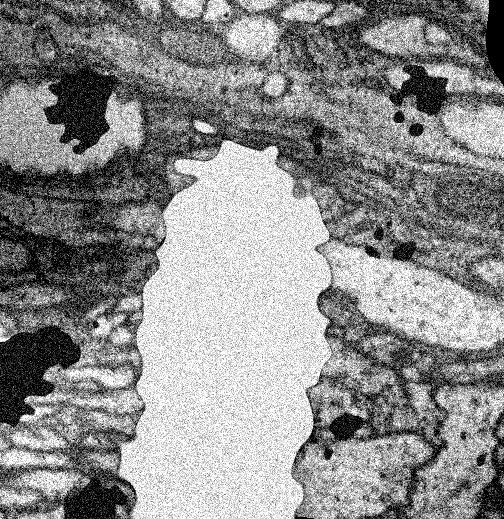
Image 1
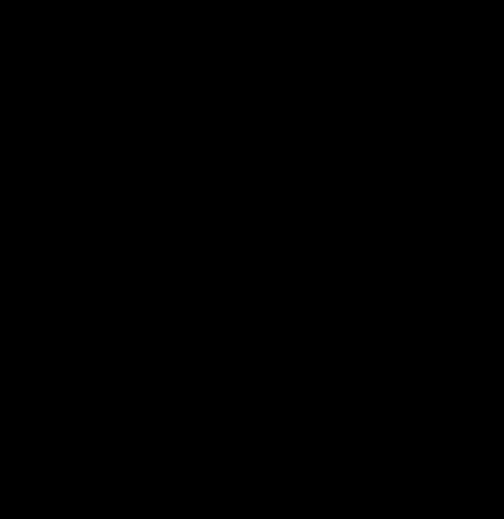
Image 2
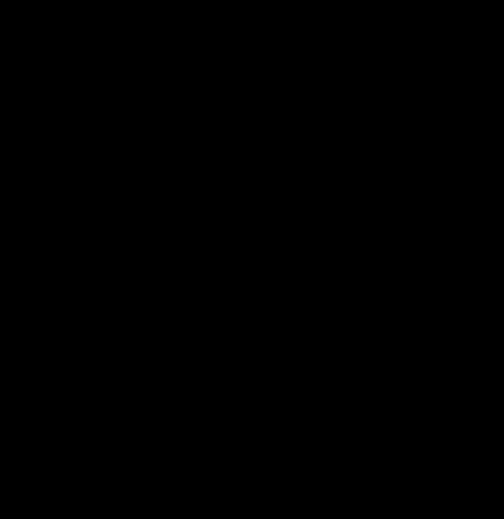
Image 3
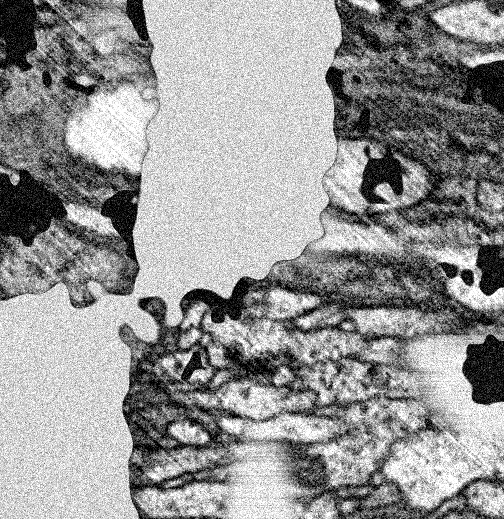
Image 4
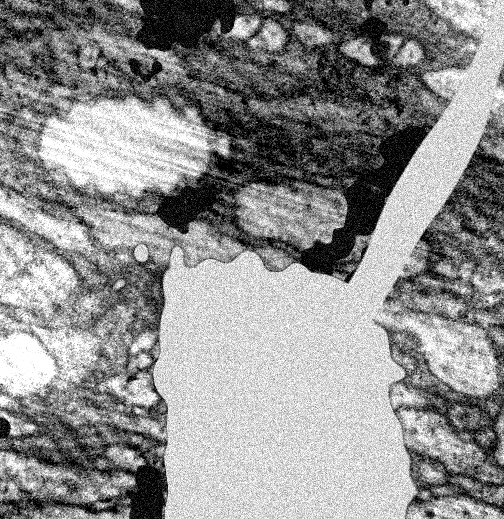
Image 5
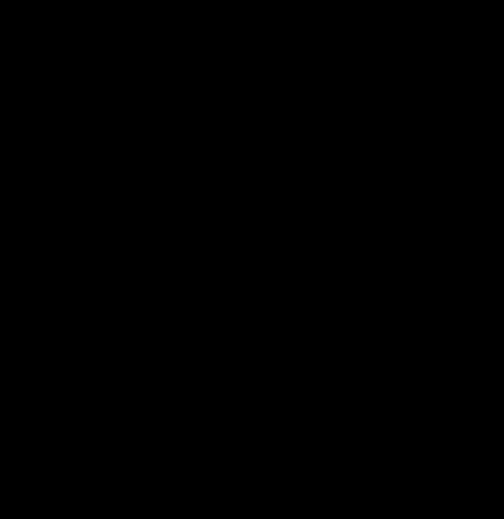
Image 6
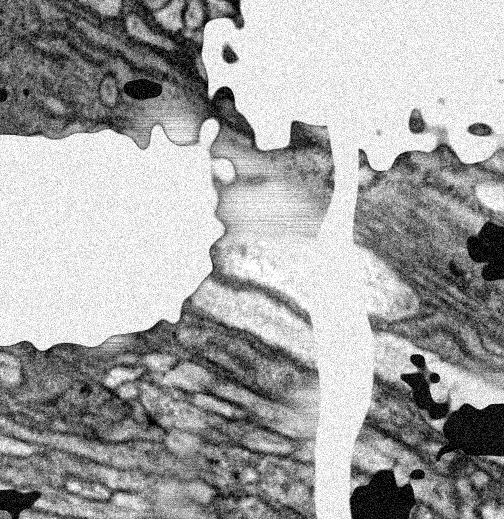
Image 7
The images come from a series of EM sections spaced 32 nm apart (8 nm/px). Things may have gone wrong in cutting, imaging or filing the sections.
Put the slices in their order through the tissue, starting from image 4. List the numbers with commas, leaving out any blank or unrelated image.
4, 5, 7, 1

